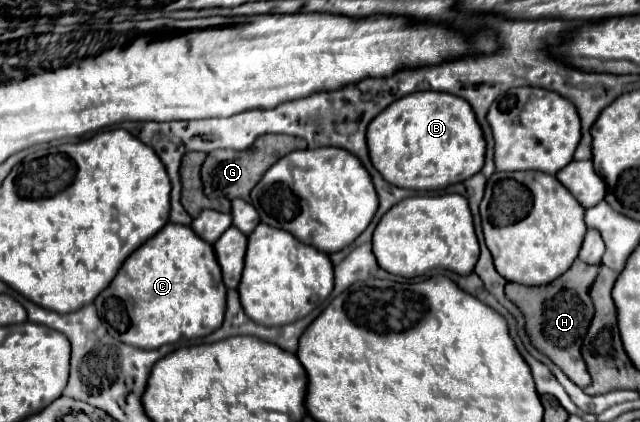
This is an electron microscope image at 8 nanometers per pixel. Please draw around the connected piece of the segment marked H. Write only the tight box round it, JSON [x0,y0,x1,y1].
[506,260,600,388]

